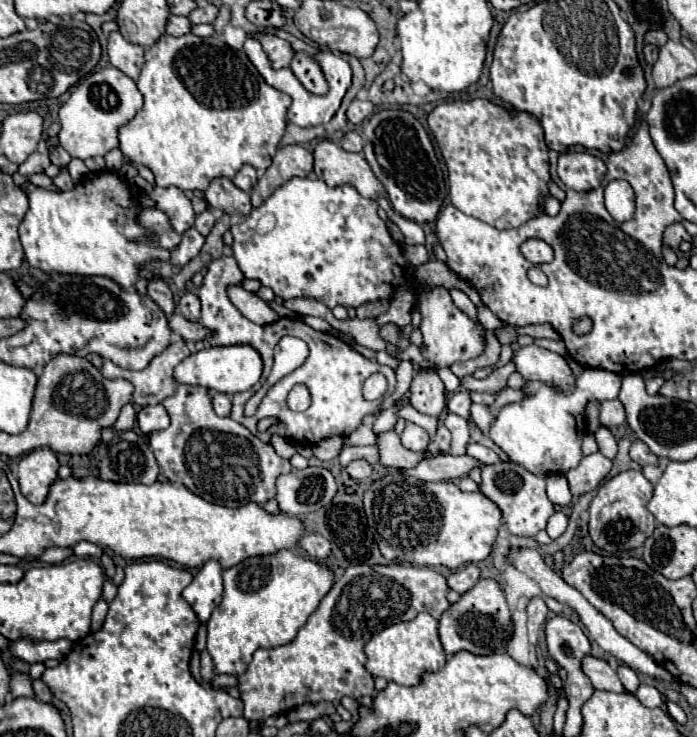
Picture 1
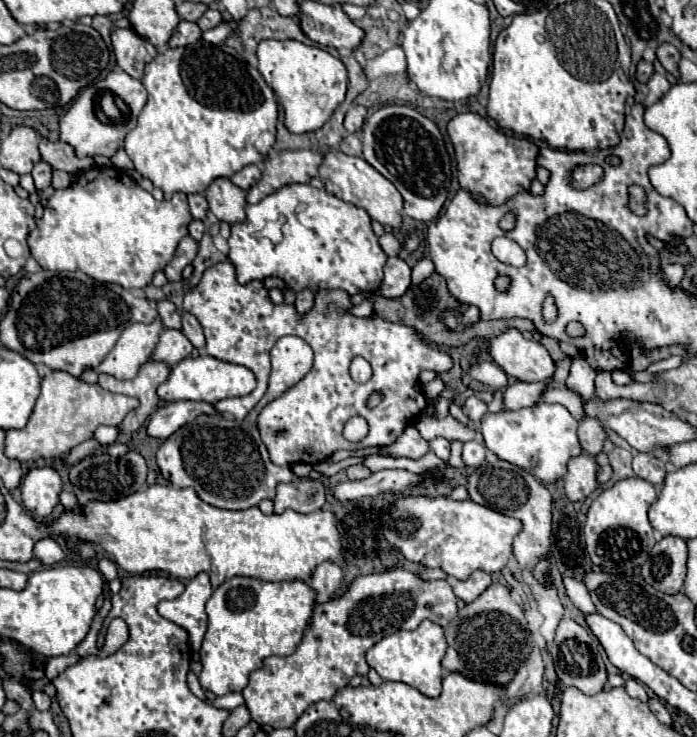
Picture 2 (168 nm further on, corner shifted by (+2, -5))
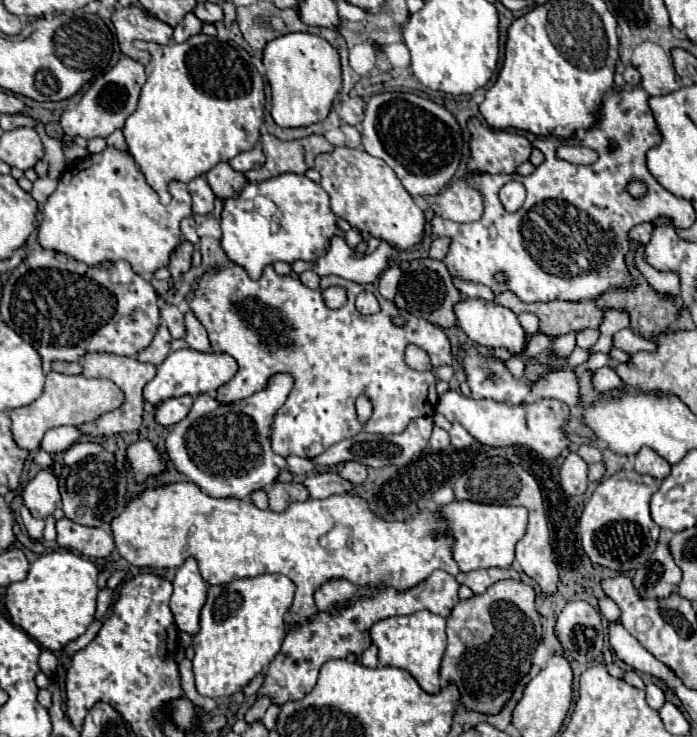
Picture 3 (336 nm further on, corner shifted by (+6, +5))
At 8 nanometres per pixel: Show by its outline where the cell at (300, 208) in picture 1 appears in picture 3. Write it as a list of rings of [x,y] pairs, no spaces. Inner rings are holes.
[[[281,174],[257,184],[247,184],[239,196],[225,200],[221,228],[225,254],[235,264],[243,266],[253,280],[261,278],[265,266],[279,260],[317,260],[327,250],[331,236],[343,234],[337,228],[337,218],[329,208],[327,192],[321,188],[321,184],[311,182],[303,174]],[[263,216],[269,220],[273,232],[263,226]]]

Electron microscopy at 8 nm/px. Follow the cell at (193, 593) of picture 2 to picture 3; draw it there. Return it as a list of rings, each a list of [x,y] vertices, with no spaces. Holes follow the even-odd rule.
[[[187,558],[173,578],[171,612],[179,630],[195,636],[199,632],[199,612],[205,604],[209,584],[201,578],[195,558]]]

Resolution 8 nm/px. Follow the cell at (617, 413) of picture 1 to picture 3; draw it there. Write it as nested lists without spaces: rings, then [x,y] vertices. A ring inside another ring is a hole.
[[[581,446],[579,448],[579,452],[577,452],[587,464],[595,464],[595,462],[601,462],[603,460],[603,454],[601,454],[601,450],[597,450],[595,446]]]

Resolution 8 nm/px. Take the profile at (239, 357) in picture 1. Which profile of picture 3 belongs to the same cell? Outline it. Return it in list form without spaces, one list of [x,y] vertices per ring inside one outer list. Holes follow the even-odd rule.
[[[183,348],[177,352],[171,352],[159,366],[157,376],[143,388],[145,402],[157,406],[167,398],[179,398],[179,396],[195,396],[209,390],[217,390],[221,384],[225,384],[235,374],[235,360],[231,356],[219,356],[219,354],[201,354],[191,348]]]

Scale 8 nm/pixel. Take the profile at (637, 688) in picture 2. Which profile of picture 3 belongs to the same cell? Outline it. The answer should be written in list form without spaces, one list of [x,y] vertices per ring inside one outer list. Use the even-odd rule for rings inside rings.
[[[647,684],[645,692],[647,692],[647,704],[649,704],[651,708],[659,710],[659,708],[665,704],[665,694],[663,694],[663,690],[661,690],[657,684]]]

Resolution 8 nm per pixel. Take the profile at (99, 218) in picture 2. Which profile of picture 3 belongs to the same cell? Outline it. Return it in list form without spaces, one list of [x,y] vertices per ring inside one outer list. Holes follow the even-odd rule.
[[[107,146],[99,154],[91,154],[75,166],[69,166],[59,178],[55,192],[43,206],[43,222],[39,226],[39,244],[47,250],[63,252],[85,264],[101,264],[103,260],[127,260],[135,272],[155,272],[169,264],[171,252],[181,242],[179,222],[191,216],[191,196],[185,182],[171,182],[171,202],[161,204],[157,192],[143,180],[133,156],[115,146]]]

